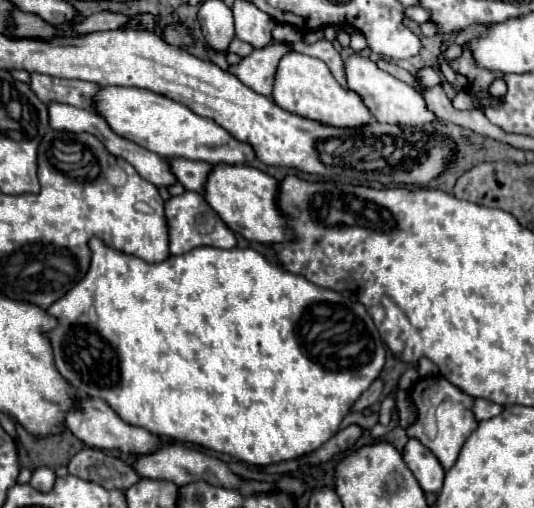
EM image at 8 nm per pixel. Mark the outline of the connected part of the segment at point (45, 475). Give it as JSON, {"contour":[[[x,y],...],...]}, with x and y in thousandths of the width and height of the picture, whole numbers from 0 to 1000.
{"contour":[[[73,919],[69,927],[62,927],[62,939],[58,939],[58,955],[69,963],[69,967],[96,967],[99,951],[103,951],[103,927],[92,923],[92,919]]]}

